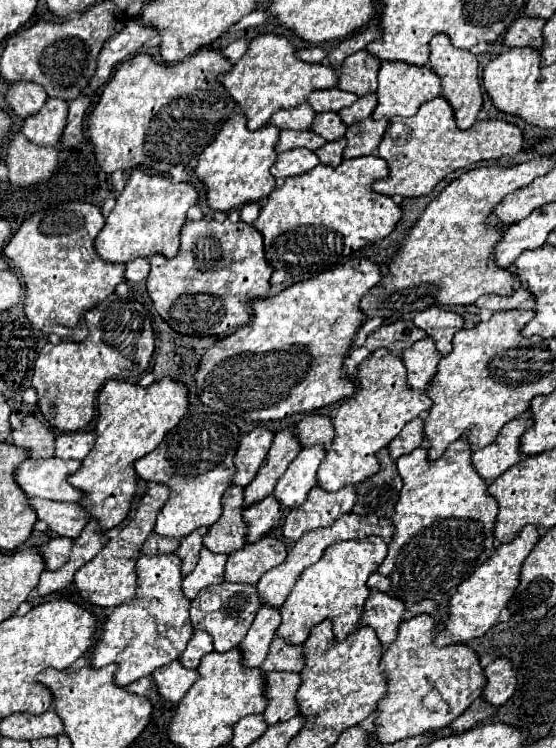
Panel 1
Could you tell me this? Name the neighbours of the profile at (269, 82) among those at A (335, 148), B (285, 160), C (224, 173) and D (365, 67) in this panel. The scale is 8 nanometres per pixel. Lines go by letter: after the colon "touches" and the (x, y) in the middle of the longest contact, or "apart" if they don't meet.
A: apart
B: apart
C: touches (246, 124)
D: touches (336, 77)

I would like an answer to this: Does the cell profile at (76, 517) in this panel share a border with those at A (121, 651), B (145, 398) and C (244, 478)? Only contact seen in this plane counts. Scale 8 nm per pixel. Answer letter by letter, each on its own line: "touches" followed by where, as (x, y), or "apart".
A: apart
B: touches (84, 509)
C: apart

